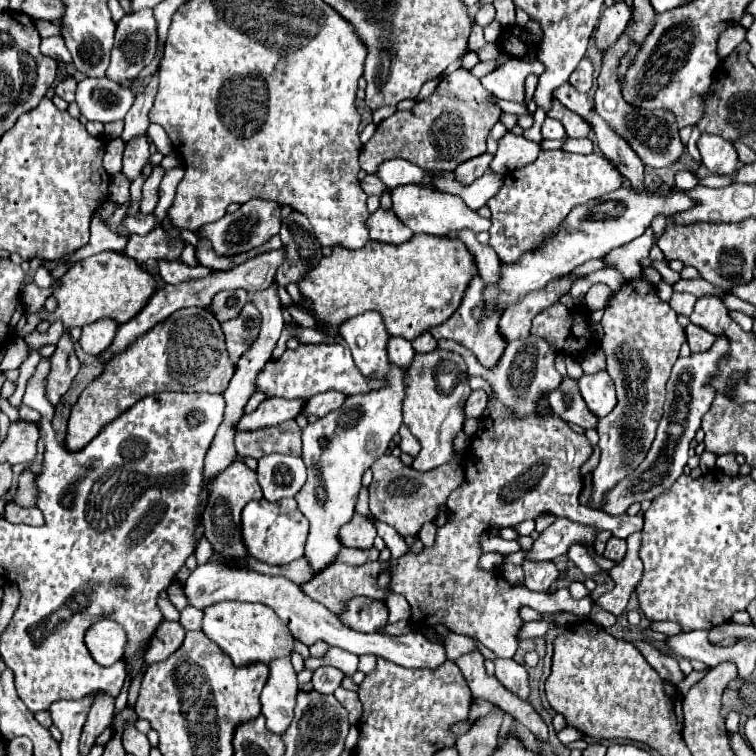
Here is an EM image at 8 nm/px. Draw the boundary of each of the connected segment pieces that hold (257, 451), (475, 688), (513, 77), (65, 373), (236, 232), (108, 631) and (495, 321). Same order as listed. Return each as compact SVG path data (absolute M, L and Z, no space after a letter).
M291 419L271 429L237 433L235 445L241 457L261 459L269 453L285 453L301 457L301 427L295 423L295 419Z
M479 651L461 655L455 661L455 665L461 669L461 673L463 673L463 677L465 677L475 699L491 701L493 705L497 705L505 713L511 713L525 727L529 727L529 731L535 735L535 739L549 741L547 739L547 725L535 713L535 709L527 701L521 701L515 695L511 695L495 676L485 673L483 655Z
M509 59L505 65L485 75L481 83L487 87L489 93L497 95L499 99L517 101L519 105L525 105L525 77L529 73L541 75L543 71L545 71L545 65L541 65L539 59L535 61Z
M65 329L57 343L57 351L51 357L51 373L47 379L47 397L53 405L59 405L61 397L71 387L71 381L77 373L79 373L79 359L75 355L75 341Z
M253 199L253 201L243 203L237 213L227 213L223 219L203 225L195 233L197 233L199 239L207 239L213 245L213 251L217 255L231 257L231 255L255 249L255 247L263 245L265 241L269 241L273 235L277 235L279 233L279 225L281 225L279 223L279 213L281 213L281 205L279 203Z
M101 619L89 627L85 635L85 643L89 647L91 657L99 665L109 667L117 663L119 659L123 659L125 645L127 645L127 633L113 619Z
M477 273L473 277L473 281L469 281L469 289L465 291L465 297L463 297L461 305L457 307L457 311L439 327L429 329L429 333L435 339L451 339L451 341L467 347L485 369L493 369L493 365L497 365L497 361L501 359L501 353L505 351L507 341L505 341L505 337L501 337L501 331L499 331L501 313L497 313L497 317L485 317L485 313L481 313L481 289L485 289L485 283L483 283L481 275Z

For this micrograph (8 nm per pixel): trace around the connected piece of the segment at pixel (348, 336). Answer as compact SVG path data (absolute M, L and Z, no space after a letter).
M369 311L357 315L341 325L341 337L345 339L347 347L353 353L353 361L357 369L365 377L385 379L389 373L389 359L387 359L387 331L379 313Z

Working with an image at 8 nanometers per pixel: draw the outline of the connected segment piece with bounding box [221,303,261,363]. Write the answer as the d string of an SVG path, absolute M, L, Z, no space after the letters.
M247 303L245 309L241 309L239 317L225 321L221 327L225 333L229 359L237 363L239 357L245 353L245 349L257 339L261 327L261 313L253 303Z

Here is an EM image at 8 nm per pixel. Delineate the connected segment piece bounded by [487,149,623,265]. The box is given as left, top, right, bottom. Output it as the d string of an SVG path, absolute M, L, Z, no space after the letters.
M541 151L537 161L531 165L525 165L509 175L505 175L503 187L499 189L497 195L493 195L487 203L487 207L491 209L491 229L489 229L489 247L493 247L493 251L499 255L501 263L517 263L527 251L535 251L541 247L541 241L549 235L549 233L557 233L557 229L561 227L561 221L569 215L569 211L577 205L583 205L591 199L603 197L609 191L615 191L623 185L623 177L617 169L617 165L613 165L613 161L609 161L605 155L599 153L591 153L591 155L577 155L577 153L567 153L567 151Z

